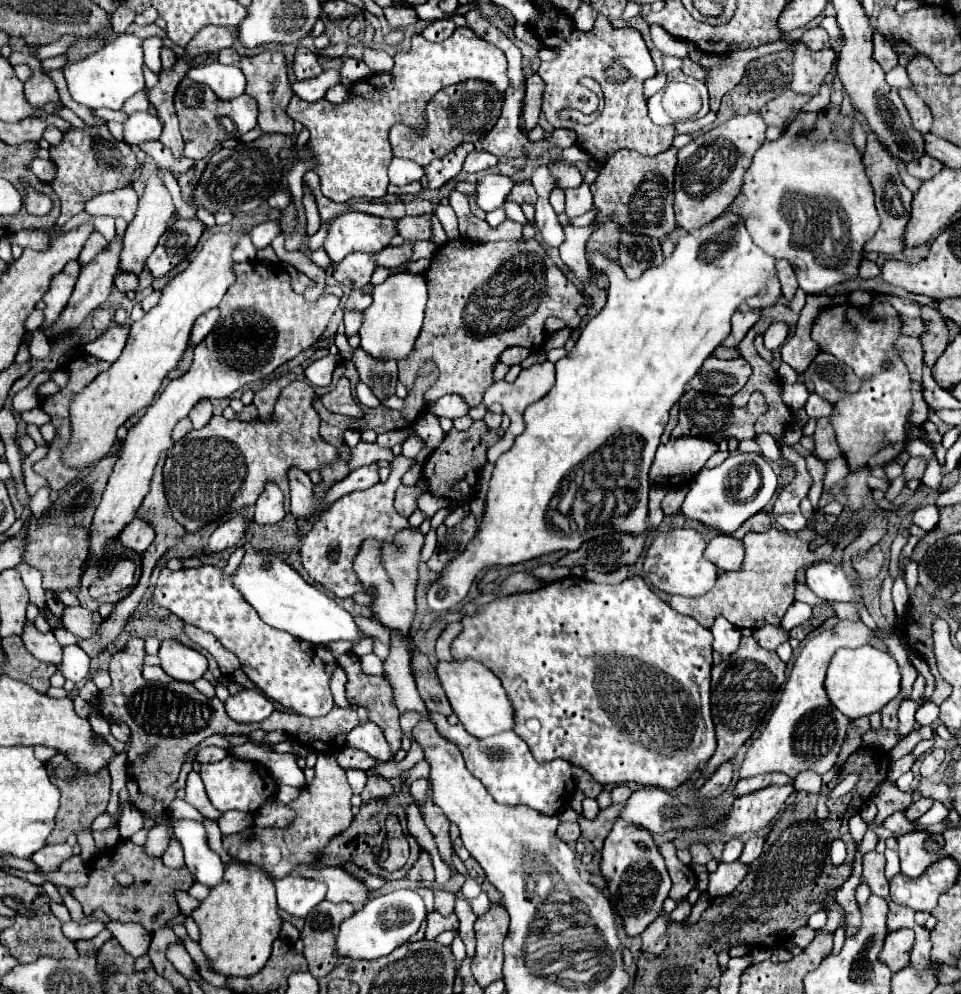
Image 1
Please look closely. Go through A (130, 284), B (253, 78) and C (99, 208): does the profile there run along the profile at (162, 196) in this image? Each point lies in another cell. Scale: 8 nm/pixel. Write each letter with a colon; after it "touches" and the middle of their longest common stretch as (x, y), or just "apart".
A: touches (130, 273)
B: apart
C: touches (135, 211)

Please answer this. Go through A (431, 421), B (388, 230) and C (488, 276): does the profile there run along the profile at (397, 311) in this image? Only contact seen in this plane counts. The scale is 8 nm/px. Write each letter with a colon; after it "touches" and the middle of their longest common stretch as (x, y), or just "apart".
A: apart
B: apart
C: touches (422, 320)

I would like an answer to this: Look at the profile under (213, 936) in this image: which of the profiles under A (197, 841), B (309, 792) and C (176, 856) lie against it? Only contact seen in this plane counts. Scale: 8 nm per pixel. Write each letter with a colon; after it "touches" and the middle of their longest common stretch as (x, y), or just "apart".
A: touches (222, 878)
B: touches (258, 867)
C: apart

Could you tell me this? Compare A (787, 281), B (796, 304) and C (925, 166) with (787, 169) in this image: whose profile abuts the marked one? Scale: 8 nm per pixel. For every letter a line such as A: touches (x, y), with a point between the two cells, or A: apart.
A: touches (792, 268)
B: touches (803, 290)
C: apart

